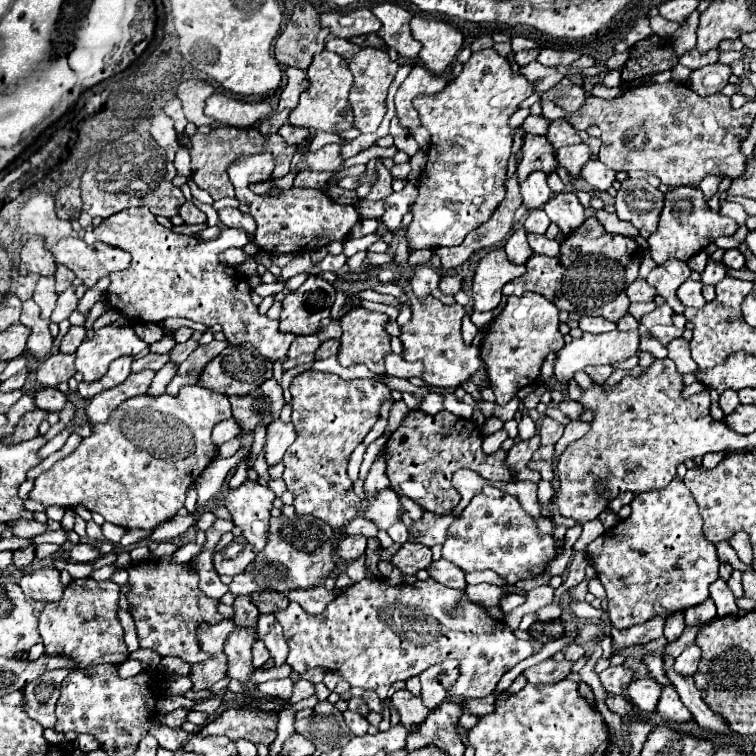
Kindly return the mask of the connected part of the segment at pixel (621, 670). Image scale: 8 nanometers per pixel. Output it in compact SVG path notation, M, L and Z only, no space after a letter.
M610 666L604 672L600 672L598 678L610 694L622 694L626 690L626 686L634 680L634 672L624 666Z

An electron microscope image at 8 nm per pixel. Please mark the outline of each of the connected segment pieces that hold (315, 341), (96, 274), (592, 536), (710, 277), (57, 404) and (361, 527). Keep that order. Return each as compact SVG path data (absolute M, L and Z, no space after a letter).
M316 334L312 336L296 336L292 346L290 346L290 352L288 352L288 358L298 358L300 354L312 354L316 352L320 346L320 338Z
M66 236L50 248L56 262L70 268L86 288L92 288L100 278L130 268L132 256L124 250L96 242L88 245L82 238Z
M599 518L586 522L582 527L582 534L573 546L573 550L578 552L586 552L587 546L605 533L604 526Z
M708 260L708 266L706 266L706 270L702 272L702 284L718 284L726 274L726 266L722 264L722 262L714 262L714 260Z
M42 388L36 392L36 406L38 408L58 412L64 408L64 404L66 404L66 396L56 388Z
M358 516L358 518L356 518L356 520L352 520L352 524L348 524L342 532L344 532L344 534L348 534L348 536L360 534L360 536L366 536L366 538L374 538L374 536L378 534L378 528L376 528L370 520L366 520L366 518Z

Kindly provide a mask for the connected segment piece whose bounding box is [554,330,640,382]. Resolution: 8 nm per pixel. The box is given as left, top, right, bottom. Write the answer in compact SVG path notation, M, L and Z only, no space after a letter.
M612 330L612 332L604 332L604 334L584 332L582 338L572 340L570 344L564 344L564 348L558 352L558 358L554 362L554 376L560 382L568 382L568 380L574 378L574 372L584 370L586 366L624 362L626 358L630 358L630 356L634 356L638 352L638 346L640 346L640 332L638 330L630 330L630 332Z

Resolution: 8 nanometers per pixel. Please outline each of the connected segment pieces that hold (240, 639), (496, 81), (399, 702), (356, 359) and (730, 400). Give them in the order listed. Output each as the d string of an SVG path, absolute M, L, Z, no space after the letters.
M234 628L232 636L224 642L224 654L228 656L228 676L246 682L246 692L252 694L256 684L250 682L252 668L252 644L256 642L256 628Z
M496 50L474 52L472 58L464 64L458 78L448 84L438 94L424 94L412 100L414 108L420 114L422 126L430 132L432 144L428 148L428 164L420 176L418 200L412 204L414 220L408 226L408 240L412 250L432 248L432 246L458 246L468 232L488 222L494 208L500 206L506 192L506 170L512 150L512 130L508 126L510 116L520 108L520 102L532 94L532 86L520 74L516 74L508 60Z
M408 690L394 692L390 702L400 714L400 724L422 724L428 716L428 708L422 704L420 696L410 694Z
M356 308L350 310L346 316L342 316L342 342L340 342L340 352L338 352L338 362L348 368L354 364L364 364L368 366L370 372L374 374L384 374L384 356L390 352L390 336L384 330L388 322L388 316L382 312L372 312L366 308Z
M726 390L724 394L720 394L720 406L722 406L724 414L730 414L738 404L740 404L740 400L734 390Z

